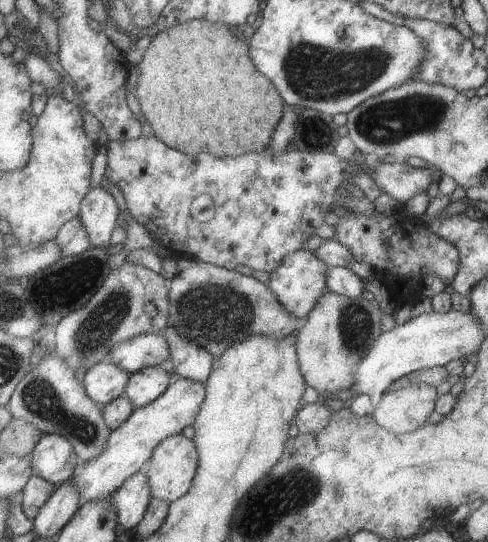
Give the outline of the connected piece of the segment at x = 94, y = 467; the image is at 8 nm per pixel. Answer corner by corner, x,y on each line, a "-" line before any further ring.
178,377
159,400
143,408
138,408
127,424
113,431
105,452
99,458
93,458
91,462
86,462
85,472
75,478
77,488
81,492
82,504
93,500
112,498
131,476
146,470
155,456
157,448
163,444
164,440
170,436
181,434
187,426
197,424
197,418
199,418
201,410
205,408
207,399
207,383
197,382
197,380
187,377

